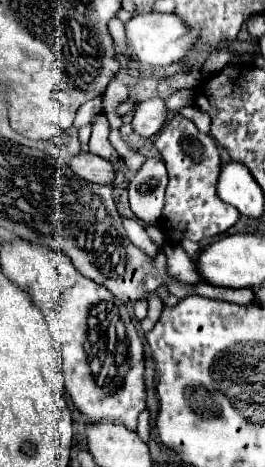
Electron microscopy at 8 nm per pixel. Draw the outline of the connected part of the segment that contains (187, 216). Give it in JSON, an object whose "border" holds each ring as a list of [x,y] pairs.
{"border":[[[176,113],[172,115],[172,119],[166,121],[166,127],[162,127],[162,131],[154,137],[152,143],[164,157],[170,177],[170,183],[166,187],[166,203],[160,217],[160,221],[166,221],[164,225],[170,237],[174,231],[178,231],[182,233],[180,239],[202,241],[204,237],[220,235],[228,231],[232,225],[236,225],[240,217],[238,209],[224,203],[216,193],[222,161],[220,161],[218,145],[210,135],[200,133],[190,119],[178,117]]]}

